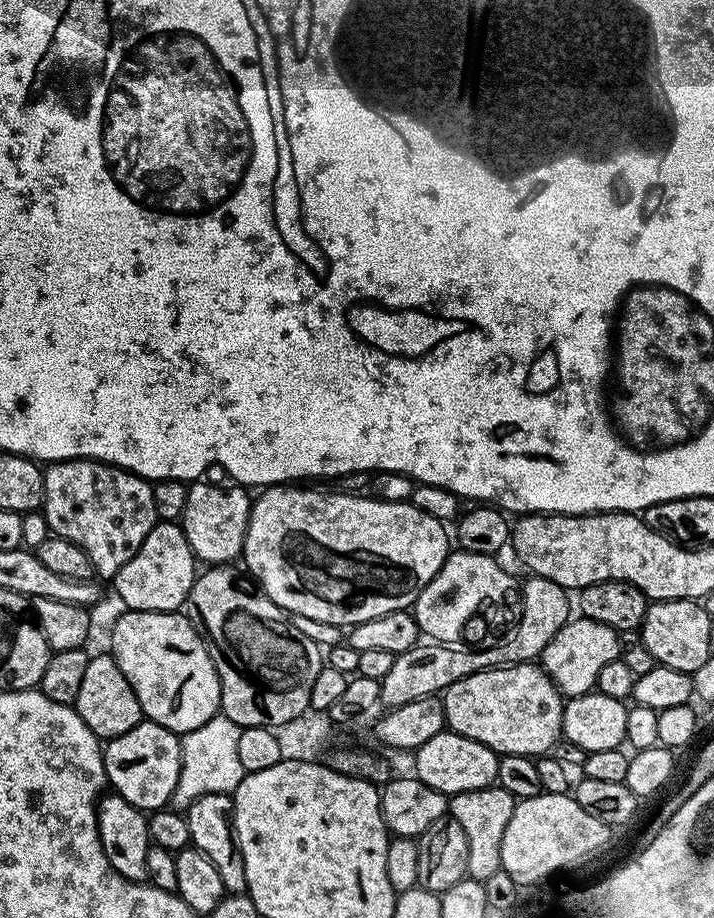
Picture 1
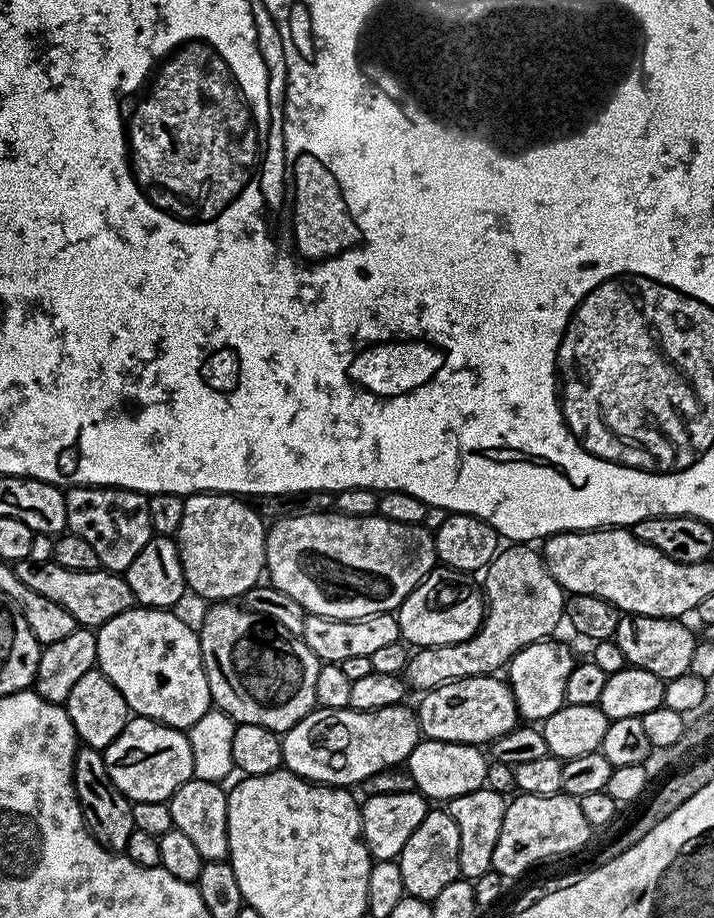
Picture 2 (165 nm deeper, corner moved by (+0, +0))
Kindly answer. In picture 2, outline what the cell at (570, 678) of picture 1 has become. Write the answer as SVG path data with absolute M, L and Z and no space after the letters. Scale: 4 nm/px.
M554 638L540 640L524 647L514 656L506 669L506 678L515 696L517 713L525 721L543 722L565 704L566 681L576 658L566 645L555 640Z

